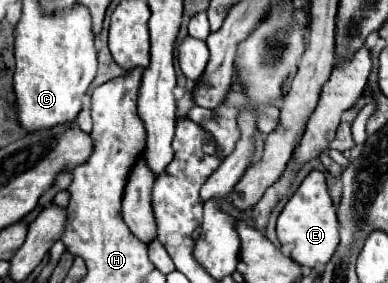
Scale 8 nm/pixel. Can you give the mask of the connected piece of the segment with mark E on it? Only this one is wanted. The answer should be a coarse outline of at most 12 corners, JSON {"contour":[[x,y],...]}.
{"contour":[[321,171],[277,219],[277,239],[301,267],[323,267],[339,219]]}

